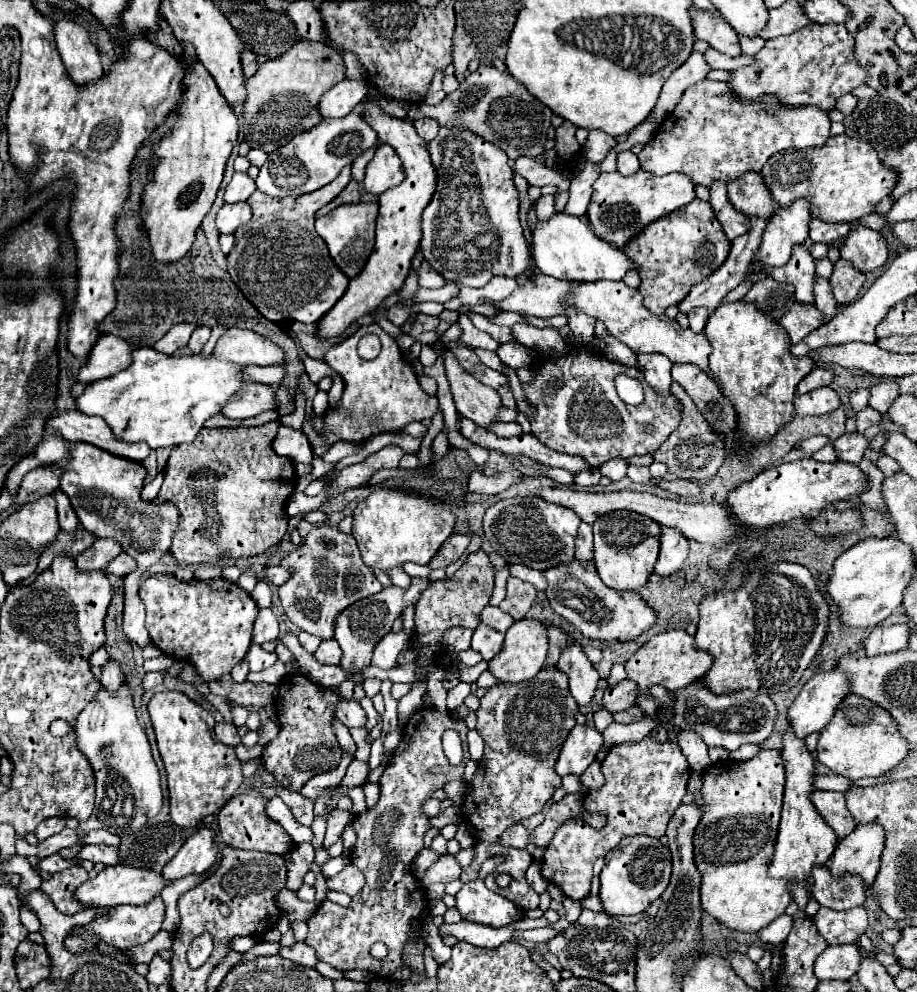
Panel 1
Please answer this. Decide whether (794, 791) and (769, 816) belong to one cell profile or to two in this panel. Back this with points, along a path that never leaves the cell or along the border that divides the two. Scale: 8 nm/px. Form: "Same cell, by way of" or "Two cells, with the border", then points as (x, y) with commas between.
Two cells, with the border (781, 751), (785, 767), (786, 784), (777, 839), (774, 843), (773, 857), (767, 872), (771, 878), (786, 880), (786, 887), (791, 893)

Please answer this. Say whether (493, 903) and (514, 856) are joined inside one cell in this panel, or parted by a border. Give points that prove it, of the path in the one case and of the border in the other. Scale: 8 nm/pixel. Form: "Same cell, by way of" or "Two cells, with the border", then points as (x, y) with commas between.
Two cells, with the border (484, 879), (485, 886), (489, 890), (504, 896), (507, 900), (510, 900), (525, 911)

